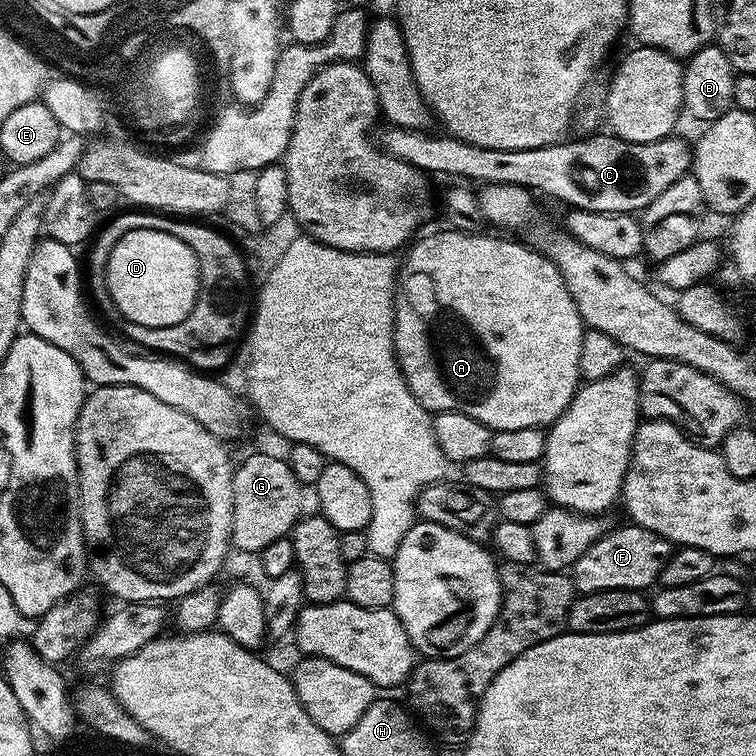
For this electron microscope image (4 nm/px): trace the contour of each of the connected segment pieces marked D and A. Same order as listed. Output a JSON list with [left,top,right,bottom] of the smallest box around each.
[[108,229,199,326],[396,230,586,430]]

